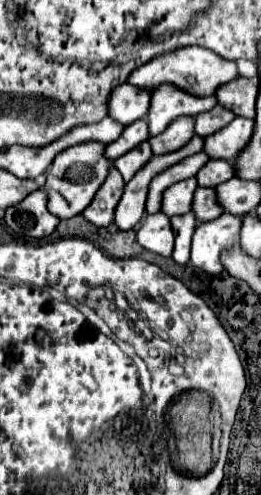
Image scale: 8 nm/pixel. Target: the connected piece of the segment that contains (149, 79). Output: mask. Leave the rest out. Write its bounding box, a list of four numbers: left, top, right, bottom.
[127,47,237,97]

